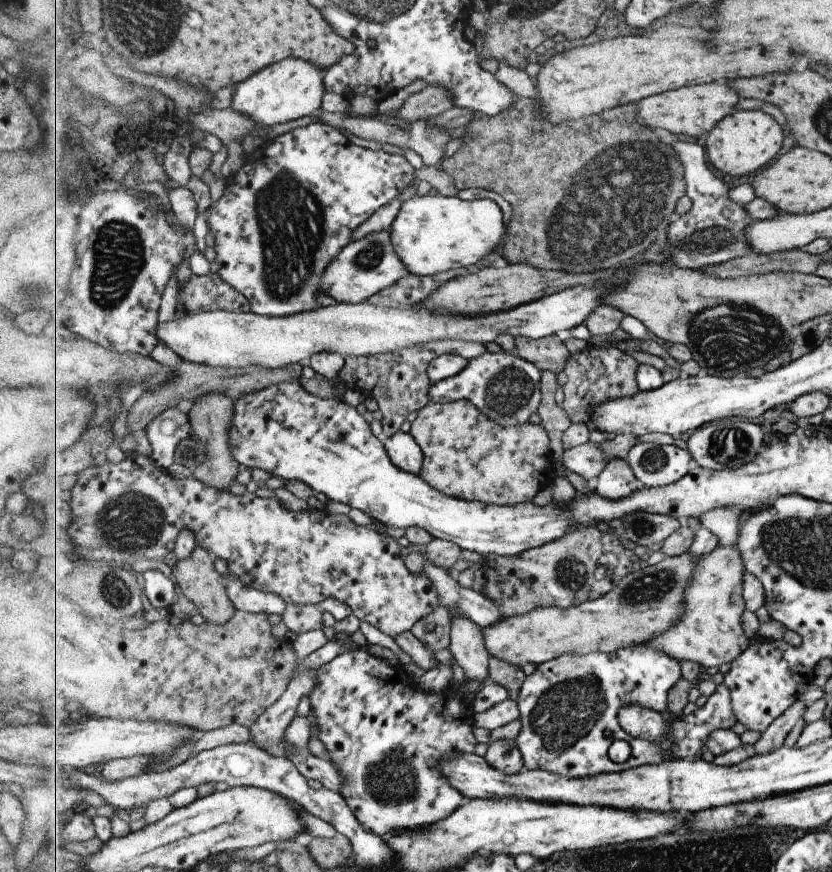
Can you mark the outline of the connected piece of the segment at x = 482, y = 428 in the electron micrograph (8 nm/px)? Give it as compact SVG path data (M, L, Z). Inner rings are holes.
M470 400L452 403L433 403L424 406L411 423L411 434L421 445L424 463L419 476L439 492L466 501L481 501L490 505L516 505L533 502L541 490L556 480L552 439L542 423L531 422L504 427L491 420Z

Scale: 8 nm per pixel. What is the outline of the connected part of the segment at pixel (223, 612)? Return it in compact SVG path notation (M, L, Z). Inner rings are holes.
M199 545L188 559L178 560L172 574L180 594L185 595L195 604L197 612L203 616L205 622L212 625L224 625L235 616L238 609L228 595L226 578L215 570L213 559L213 554Z

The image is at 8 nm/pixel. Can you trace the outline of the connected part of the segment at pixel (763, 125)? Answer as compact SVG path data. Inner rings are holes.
M736 111L727 115L708 134L706 152L708 160L719 170L720 174L739 176L742 180L747 176L765 168L771 160L779 156L783 148L785 132L781 124L769 113L763 111Z

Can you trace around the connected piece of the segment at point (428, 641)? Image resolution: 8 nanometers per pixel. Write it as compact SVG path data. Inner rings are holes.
M441 606L429 616L418 620L412 633L432 652L450 648L452 643L452 614Z

